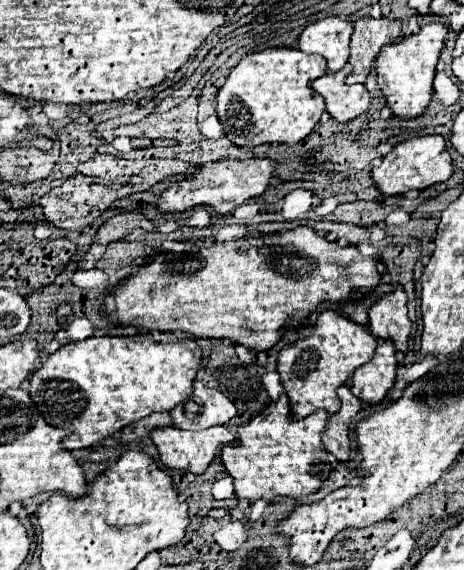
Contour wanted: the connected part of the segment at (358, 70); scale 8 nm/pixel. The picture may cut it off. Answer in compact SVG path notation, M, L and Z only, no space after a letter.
M360 17L354 23L354 33L350 41L350 65L352 73L346 77L346 83L364 83L374 59L378 57L384 45L392 45L402 29L402 21Z

